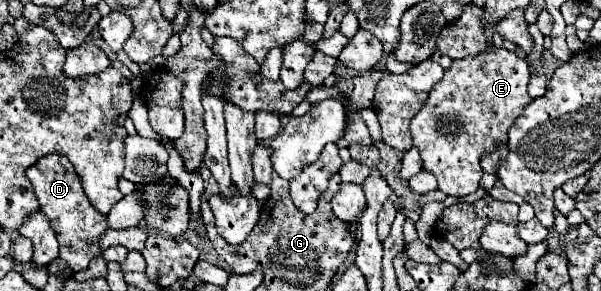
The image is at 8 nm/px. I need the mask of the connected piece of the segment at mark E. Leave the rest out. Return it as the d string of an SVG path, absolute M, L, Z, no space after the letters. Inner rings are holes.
M488 43L480 55L452 61L410 125L412 143L422 157L422 169L438 179L440 191L464 197L480 187L480 157L496 153L498 147L506 143L508 129L532 101L528 81L530 69L526 59L494 43Z

